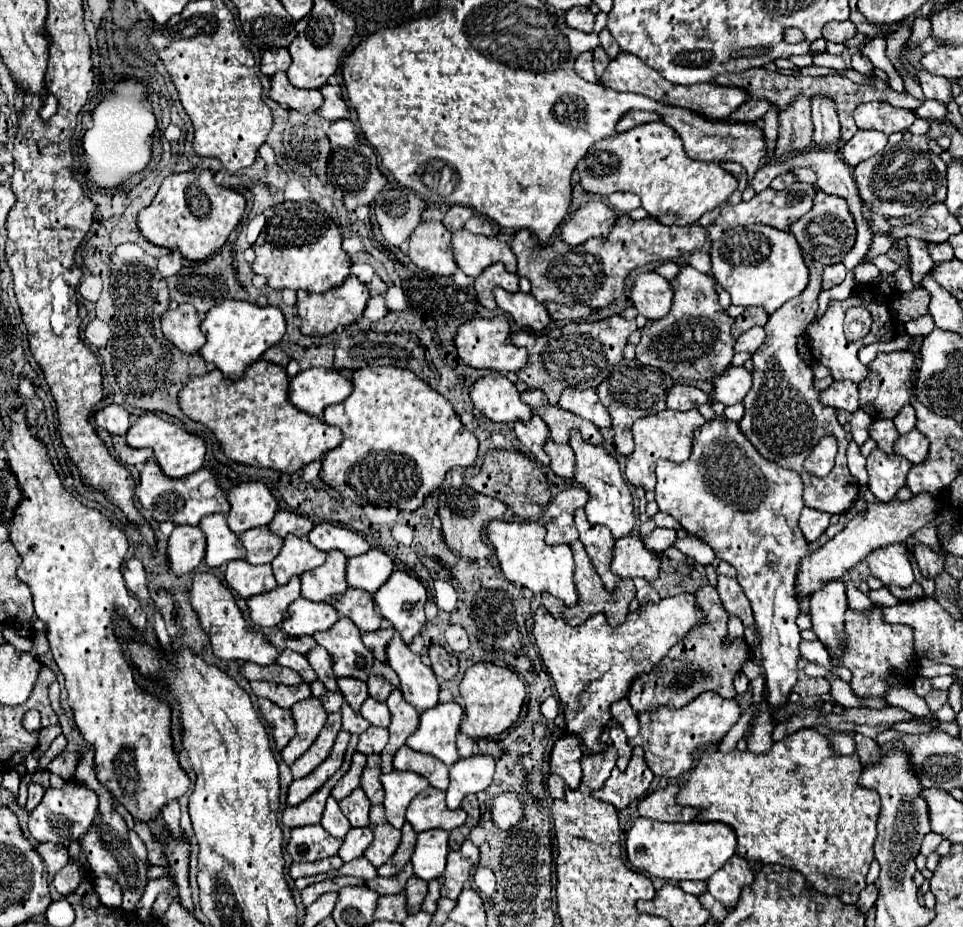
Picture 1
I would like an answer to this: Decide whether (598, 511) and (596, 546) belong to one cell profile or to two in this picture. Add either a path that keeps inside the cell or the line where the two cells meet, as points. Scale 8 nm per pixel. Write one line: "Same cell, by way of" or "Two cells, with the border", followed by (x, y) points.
Two cells, with the border (584, 507), (587, 520), (592, 521), (593, 524), (598, 524), (609, 528), (611, 534), (613, 535), (613, 538), (616, 541)

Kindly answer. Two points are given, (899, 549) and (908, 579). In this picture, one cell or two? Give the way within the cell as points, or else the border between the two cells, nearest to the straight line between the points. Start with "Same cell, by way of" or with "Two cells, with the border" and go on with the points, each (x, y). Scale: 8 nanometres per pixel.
Same cell, by way of (899, 564)

